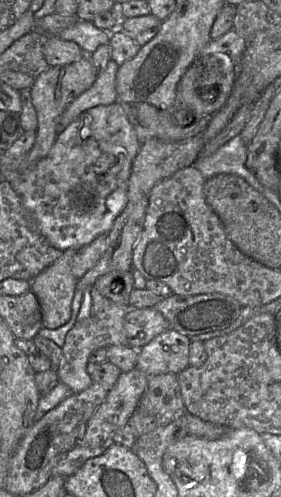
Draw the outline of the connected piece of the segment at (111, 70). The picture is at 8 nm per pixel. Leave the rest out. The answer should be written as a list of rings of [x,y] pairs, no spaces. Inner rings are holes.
[[[111,59],[93,85],[67,106],[59,119],[57,134],[63,132],[83,112],[96,106],[110,105],[117,101],[116,76],[118,69],[119,65]]]

